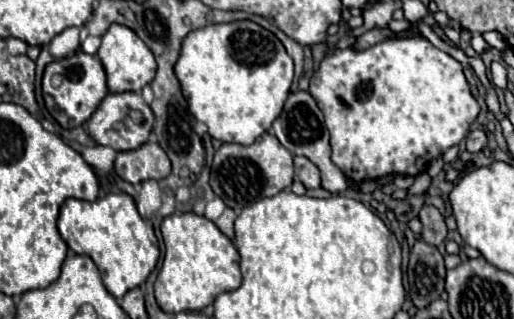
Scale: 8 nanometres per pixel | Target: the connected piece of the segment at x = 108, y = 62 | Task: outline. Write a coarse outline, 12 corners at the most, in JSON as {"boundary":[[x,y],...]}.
{"boundary":[[123,24],[101,36],[109,92],[141,92],[155,78],[151,50]]}

